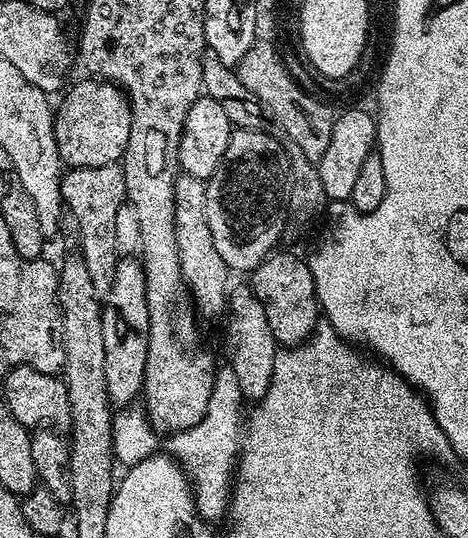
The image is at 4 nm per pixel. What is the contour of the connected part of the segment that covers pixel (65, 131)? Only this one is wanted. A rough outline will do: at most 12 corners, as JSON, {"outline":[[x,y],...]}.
{"outline":[[109,81],[77,82],[54,110],[67,169],[122,162],[131,104]]}

